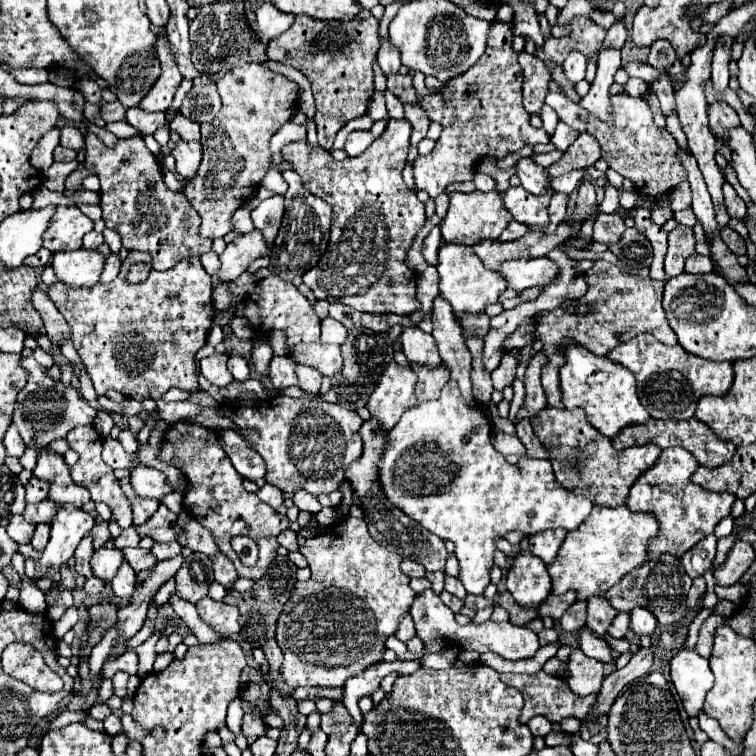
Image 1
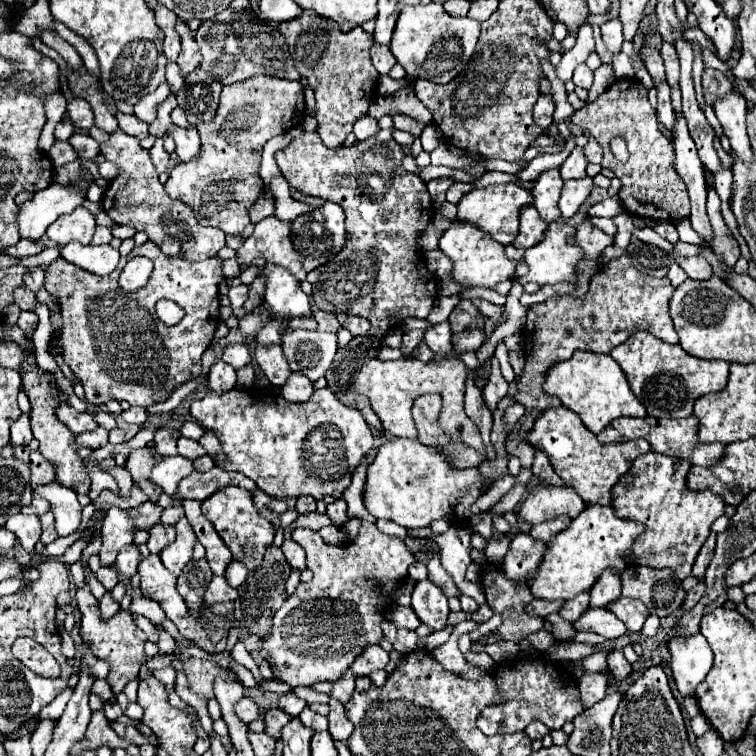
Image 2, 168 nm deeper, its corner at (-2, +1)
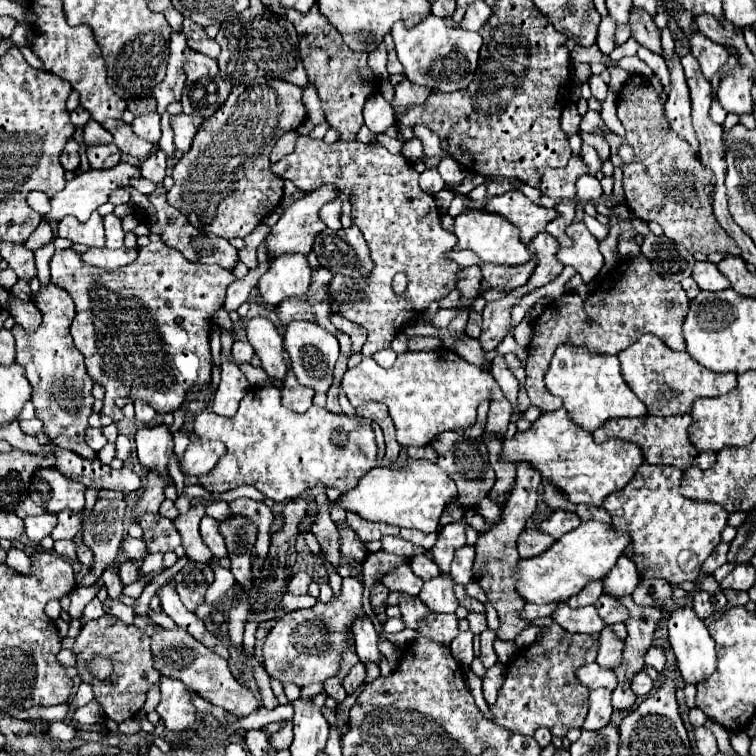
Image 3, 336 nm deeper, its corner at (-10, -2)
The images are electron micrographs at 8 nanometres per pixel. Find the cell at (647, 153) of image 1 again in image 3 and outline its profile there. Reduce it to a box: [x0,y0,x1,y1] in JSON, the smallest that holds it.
[604,79,740,253]

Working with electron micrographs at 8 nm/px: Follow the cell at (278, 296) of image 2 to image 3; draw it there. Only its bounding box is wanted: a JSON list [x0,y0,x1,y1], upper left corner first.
[258,255,310,305]

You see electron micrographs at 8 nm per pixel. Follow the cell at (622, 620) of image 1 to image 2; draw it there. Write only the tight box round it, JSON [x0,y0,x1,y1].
[572,608,626,640]

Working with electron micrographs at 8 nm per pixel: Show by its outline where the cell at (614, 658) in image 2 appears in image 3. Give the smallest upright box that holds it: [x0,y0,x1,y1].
[632,671,654,697]

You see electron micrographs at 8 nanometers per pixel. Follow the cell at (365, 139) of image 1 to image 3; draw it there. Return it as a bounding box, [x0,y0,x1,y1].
[364,93,394,135]

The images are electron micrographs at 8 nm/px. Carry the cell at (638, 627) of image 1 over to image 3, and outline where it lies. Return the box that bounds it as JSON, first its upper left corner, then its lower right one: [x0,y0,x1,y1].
[596,595,630,625]

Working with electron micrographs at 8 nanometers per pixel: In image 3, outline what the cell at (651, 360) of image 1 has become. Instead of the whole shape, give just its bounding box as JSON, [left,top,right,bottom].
[618,335,736,415]

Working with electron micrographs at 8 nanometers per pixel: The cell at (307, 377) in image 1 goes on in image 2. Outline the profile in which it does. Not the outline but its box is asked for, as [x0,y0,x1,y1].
[280,374,314,404]

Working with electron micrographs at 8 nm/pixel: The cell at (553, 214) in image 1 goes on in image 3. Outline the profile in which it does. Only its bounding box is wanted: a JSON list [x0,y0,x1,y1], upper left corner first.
[576,175,602,203]

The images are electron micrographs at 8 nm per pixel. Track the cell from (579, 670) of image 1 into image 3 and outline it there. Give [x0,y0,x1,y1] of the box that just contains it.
[584,689,612,731]

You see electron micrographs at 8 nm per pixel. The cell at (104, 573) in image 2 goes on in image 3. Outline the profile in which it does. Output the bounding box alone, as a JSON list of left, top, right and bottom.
[118,561,140,585]

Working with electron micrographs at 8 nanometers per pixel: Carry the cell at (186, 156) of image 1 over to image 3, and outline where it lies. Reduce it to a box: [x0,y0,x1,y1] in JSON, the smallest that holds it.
[170,115,202,155]

